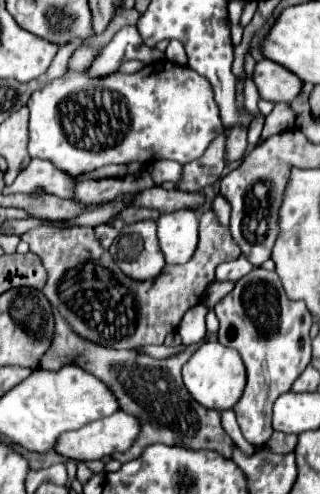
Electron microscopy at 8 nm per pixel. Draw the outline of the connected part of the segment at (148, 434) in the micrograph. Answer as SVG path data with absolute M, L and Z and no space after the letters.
M54 312L54 314L56 314L58 332L56 332L52 348L42 356L40 366L48 368L48 370L58 370L64 364L76 362L78 366L82 366L84 370L90 370L90 374L96 374L102 382L106 382L108 388L114 390L114 394L118 396L120 410L136 416L142 424L142 432L136 438L134 446L128 452L112 454L112 458L116 458L124 464L128 460L138 458L144 452L144 448L148 448L150 444L156 444L156 442L162 442L168 446L184 446L190 450L206 448L206 450L216 450L218 454L222 454L226 458L232 456L234 442L220 424L220 412L200 406L182 384L180 370L200 344L184 346L184 350L180 354L170 356L166 360L154 360L154 358L150 358L146 354L138 354L134 350L110 350L104 346L90 344L88 340L82 340L80 336L76 336L70 330L70 326L58 316L58 312Z

